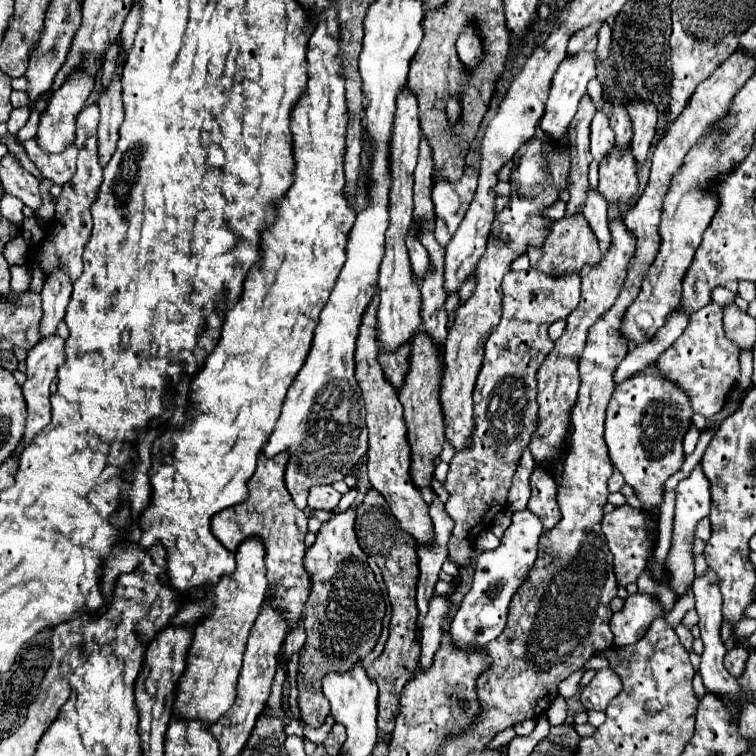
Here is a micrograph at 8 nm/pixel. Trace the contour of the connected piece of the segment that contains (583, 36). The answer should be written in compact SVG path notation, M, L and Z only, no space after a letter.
M599 23L599 25L589 25L589 27L579 29L579 31L569 39L567 53L569 53L569 55L575 55L575 53L579 53L579 51L595 51L599 27L601 27L601 23Z

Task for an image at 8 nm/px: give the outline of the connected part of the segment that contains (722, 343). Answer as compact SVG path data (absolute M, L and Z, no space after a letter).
M717 303L695 311L689 317L689 325L683 335L657 359L657 365L665 377L687 389L695 413L701 413L703 417L713 417L723 409L739 377L739 353L735 353L735 345L727 341L721 317L723 311Z

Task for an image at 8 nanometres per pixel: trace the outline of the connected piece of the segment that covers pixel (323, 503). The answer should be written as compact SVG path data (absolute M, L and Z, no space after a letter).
M317 485L317 487L311 487L309 491L309 505L313 505L313 509L331 511L339 505L339 499L341 499L341 493L337 493L331 485Z

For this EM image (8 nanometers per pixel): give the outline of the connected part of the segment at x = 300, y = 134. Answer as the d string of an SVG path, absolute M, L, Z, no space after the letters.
M325 11L309 39L307 51L309 85L303 101L293 109L293 153L295 153L295 183L279 201L279 221L263 233L263 269L255 269L243 287L243 301L225 315L221 337L215 349L207 355L203 369L191 383L191 425L181 431L169 429L153 445L151 505L141 513L141 547L151 547L161 541L169 555L169 581L179 591L189 591L197 585L215 585L221 575L233 573L235 553L225 549L211 533L211 517L221 509L233 507L247 499L247 481L255 473L257 455L269 441L275 429L281 405L289 385L305 363L311 349L313 331L319 323L319 313L325 307L337 275L345 263L347 233L355 221L355 209L343 197L343 153L345 153L345 81L341 73L339 23L337 13Z

